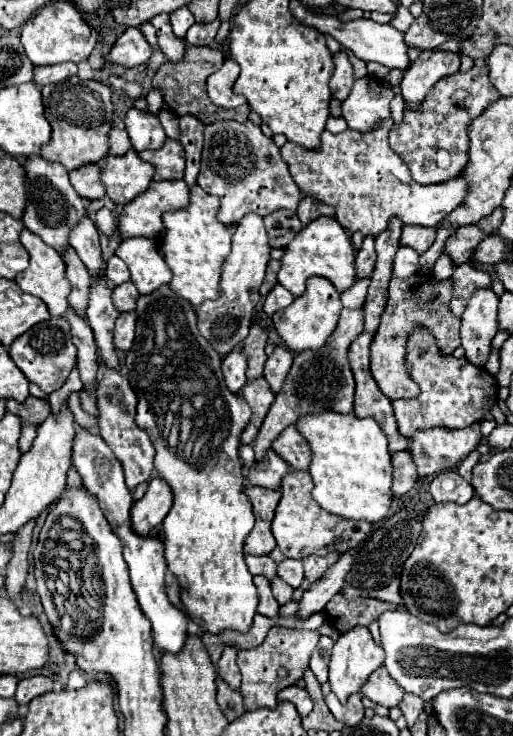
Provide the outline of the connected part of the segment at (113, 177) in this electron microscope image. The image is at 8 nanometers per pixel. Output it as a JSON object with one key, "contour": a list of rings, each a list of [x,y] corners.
{"contour":[[[130,148],[124,156],[108,156],[106,168],[102,170],[102,182],[106,184],[106,192],[114,204],[128,204],[130,200],[134,200],[138,194],[142,194],[148,188],[148,184],[152,182],[152,176],[154,176],[152,164],[140,160],[134,148]]]}

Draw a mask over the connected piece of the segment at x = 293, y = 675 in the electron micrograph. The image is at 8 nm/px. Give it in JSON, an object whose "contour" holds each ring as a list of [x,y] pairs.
{"contour":[[[274,626],[268,630],[268,634],[260,646],[250,648],[250,650],[240,650],[238,652],[238,666],[242,672],[240,692],[244,696],[246,710],[276,708],[276,704],[278,704],[276,694],[282,688],[296,684],[304,676],[304,672],[308,670],[308,664],[310,664],[312,648],[316,648],[318,640],[320,640],[318,630],[296,630],[296,628]]]}

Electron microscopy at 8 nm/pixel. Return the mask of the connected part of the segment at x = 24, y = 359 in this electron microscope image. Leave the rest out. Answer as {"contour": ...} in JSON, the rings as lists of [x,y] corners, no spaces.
{"contour":[[[60,316],[60,318],[48,318],[46,322],[32,326],[28,332],[24,332],[12,342],[10,356],[16,362],[16,366],[24,372],[24,376],[30,382],[38,384],[46,394],[58,390],[66,382],[72,368],[76,366],[76,346],[72,342],[68,320]]]}

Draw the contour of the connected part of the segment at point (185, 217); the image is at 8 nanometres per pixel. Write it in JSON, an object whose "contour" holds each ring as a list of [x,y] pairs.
{"contour":[[[198,186],[190,188],[190,206],[176,212],[164,214],[164,236],[160,250],[168,268],[172,270],[170,288],[192,302],[192,306],[200,306],[206,300],[220,298],[220,274],[222,264],[232,252],[232,234],[230,230],[216,218],[220,208],[218,196],[210,196],[200,192]]]}

